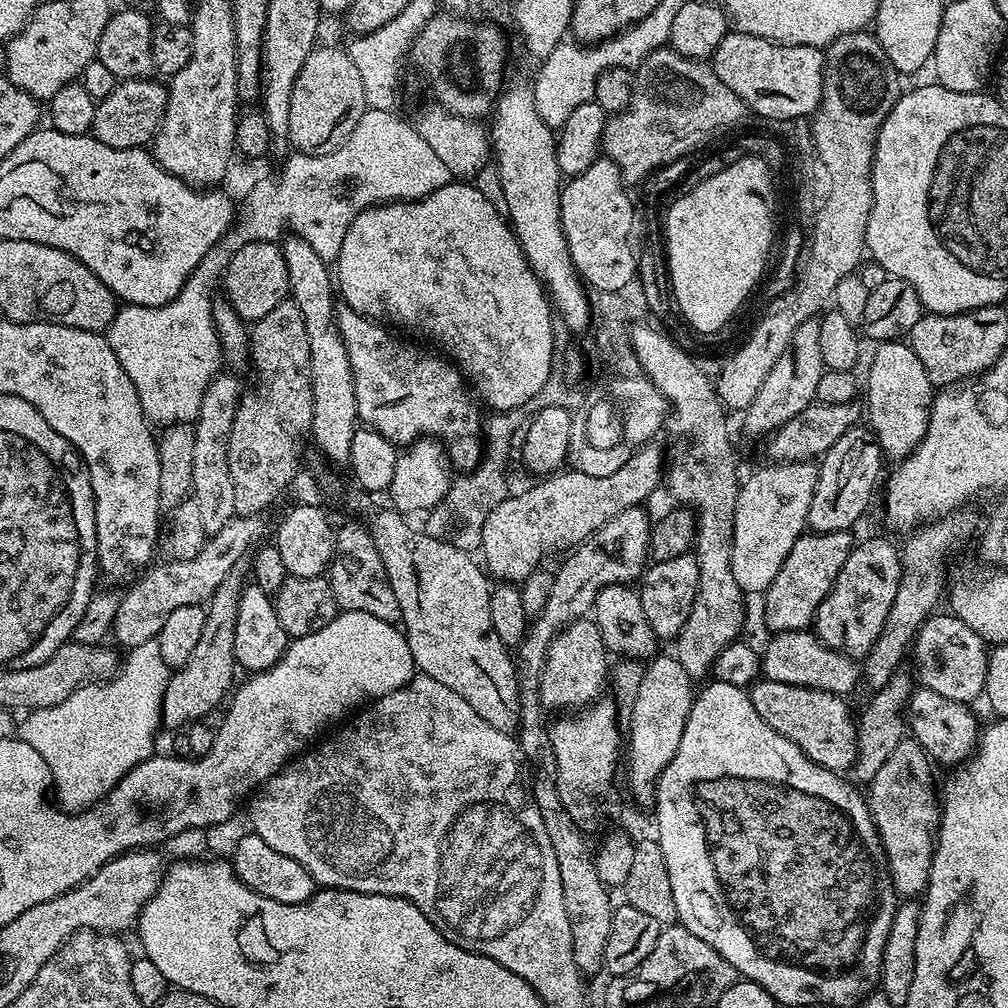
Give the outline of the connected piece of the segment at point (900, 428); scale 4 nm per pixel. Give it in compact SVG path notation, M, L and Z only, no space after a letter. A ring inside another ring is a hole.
M890 340L879 345L880 348L872 356L872 365L868 368L868 384L866 380L866 392L868 388L868 408L866 404L866 420L872 433L880 444L880 451L885 457L893 456L893 461L899 462L911 454L922 442L922 438L928 429L928 419L934 399L934 385L922 370L922 362L918 362L918 354L914 354L912 345L900 340Z

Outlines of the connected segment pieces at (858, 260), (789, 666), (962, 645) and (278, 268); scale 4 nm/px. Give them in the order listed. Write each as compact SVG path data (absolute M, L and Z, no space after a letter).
M861 30L842 34L833 44L829 44L824 52L824 81L822 82L822 98L820 107L811 117L810 132L816 137L820 148L814 156L823 165L832 168L832 180L836 180L836 188L832 188L832 200L828 200L828 208L824 208L824 216L820 216L820 224L816 224L816 234L806 244L806 251L799 261L798 271L792 284L782 295L767 301L764 313L752 332L752 337L733 354L730 360L723 363L725 374L714 380L716 393L725 409L740 408L747 410L750 402L754 402L754 394L758 394L758 386L766 382L766 374L774 370L774 362L782 358L786 346L790 346L790 338L794 338L794 330L802 326L802 322L819 317L833 303L838 282L851 276L859 269L866 256L866 226L870 222L872 209L872 159L876 149L876 135L890 110L899 102L902 95L900 88L901 73L886 58L882 46L876 41L871 31Z
M812 630L778 632L762 648L762 676L765 680L786 682L790 686L806 686L814 690L833 692L835 696L847 697L862 680L862 668L853 657L836 652L826 646Z
M951 614L940 615L929 616L918 630L910 649L911 655L916 655L915 679L923 687L934 690L934 694L942 694L942 698L971 705L972 700L981 699L984 696L989 645L981 636L974 634L974 630L966 626L966 622Z
M251 240L229 255L228 264L222 273L222 288L223 284L223 295L241 320L255 322L266 318L266 314L270 314L278 302L290 296L283 247L275 240Z

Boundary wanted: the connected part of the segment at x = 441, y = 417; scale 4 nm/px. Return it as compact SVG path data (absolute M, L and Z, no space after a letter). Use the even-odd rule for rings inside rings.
M347 306L337 311L336 325L342 334L342 342L346 342L346 354L350 354L350 370L354 374L356 414L363 427L373 428L375 432L382 434L391 444L397 446L407 446L421 438L435 438L446 445L449 461L455 467L457 464L460 470L471 470L480 463L486 452L486 428L482 420L480 424L480 416L476 413L477 401L455 364L449 362L443 355L435 356L434 353L427 352L416 344L407 344L406 341L399 340L395 336L397 333L389 330L383 323Z

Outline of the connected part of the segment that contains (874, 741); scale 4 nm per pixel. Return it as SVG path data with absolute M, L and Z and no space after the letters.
M897 670L884 686L871 693L872 701L869 702L868 708L858 712L856 760L850 769L850 776L853 781L870 782L874 778L874 774L878 774L878 769L885 764L886 758L890 758L894 746L898 746L898 742L905 740L905 709L907 709L908 700L914 691L913 677L909 673L908 676L904 670Z

